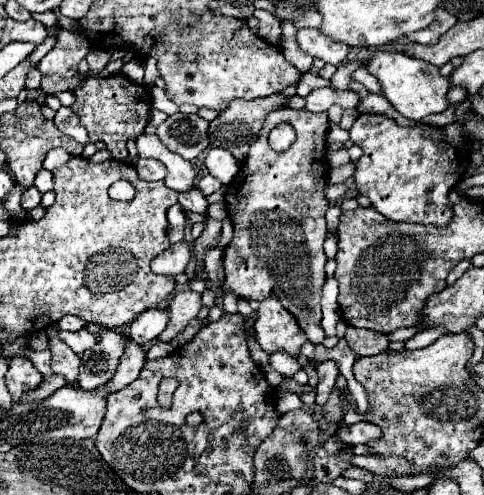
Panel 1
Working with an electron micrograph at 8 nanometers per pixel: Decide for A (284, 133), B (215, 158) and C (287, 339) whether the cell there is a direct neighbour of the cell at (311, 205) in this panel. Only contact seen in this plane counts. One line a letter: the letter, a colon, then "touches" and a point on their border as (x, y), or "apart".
A: touches (292, 141)
B: touches (235, 176)
C: touches (289, 313)

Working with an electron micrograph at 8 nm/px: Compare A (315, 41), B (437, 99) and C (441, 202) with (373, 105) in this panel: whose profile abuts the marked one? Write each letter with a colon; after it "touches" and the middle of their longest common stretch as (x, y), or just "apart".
A: apart
B: touches (399, 111)
C: touches (391, 119)

